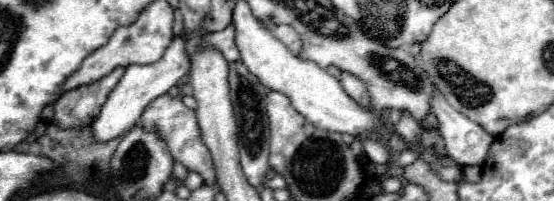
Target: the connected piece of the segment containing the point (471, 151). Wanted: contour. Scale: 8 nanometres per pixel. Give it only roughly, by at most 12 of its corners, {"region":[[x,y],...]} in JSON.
{"region":[[436,89],[432,113],[448,155],[482,165],[494,137],[454,111]]}

